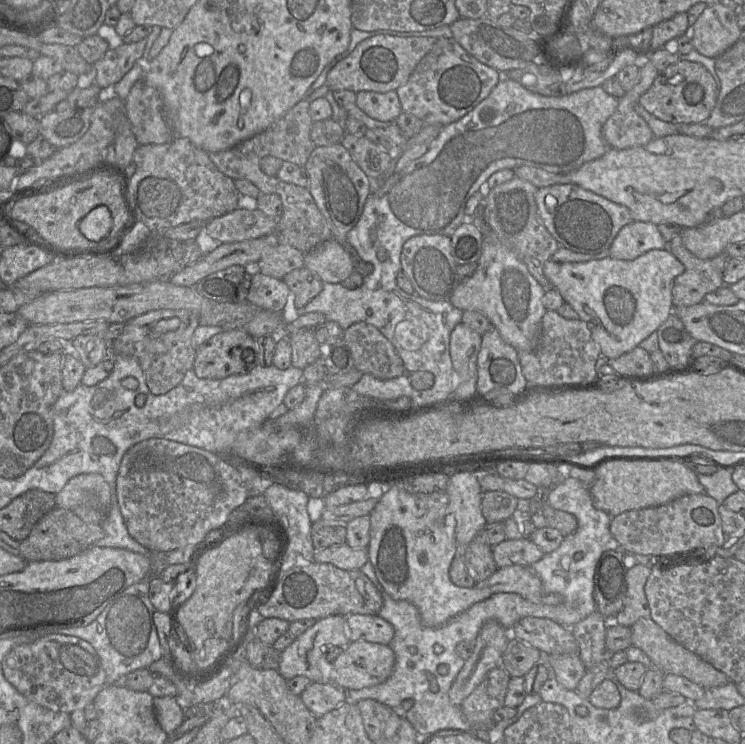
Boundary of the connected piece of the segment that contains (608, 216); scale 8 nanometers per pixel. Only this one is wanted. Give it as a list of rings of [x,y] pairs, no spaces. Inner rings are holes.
[[[557,184],[538,188],[535,195],[538,214],[548,232],[559,244],[574,252],[610,254],[610,247],[620,229],[633,220],[630,210],[577,184]]]

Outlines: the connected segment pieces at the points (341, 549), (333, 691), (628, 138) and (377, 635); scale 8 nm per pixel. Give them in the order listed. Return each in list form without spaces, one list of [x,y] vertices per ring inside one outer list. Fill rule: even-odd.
[[[346,542],[315,549],[314,562],[331,563],[343,570],[359,570],[369,560],[367,548],[352,548]]]
[[[311,682],[301,694],[311,713],[320,718],[348,700],[348,691],[331,682]]]
[[[644,59],[640,63],[638,82],[631,90],[625,92],[617,76],[607,79],[601,85],[605,92],[619,99],[616,111],[608,118],[602,128],[602,136],[610,148],[628,149],[644,146],[655,138],[647,122],[636,112],[635,106],[641,95],[651,87],[659,73],[651,61]]]
[[[351,614],[344,617],[351,641],[390,644],[394,637],[393,625],[378,614]]]

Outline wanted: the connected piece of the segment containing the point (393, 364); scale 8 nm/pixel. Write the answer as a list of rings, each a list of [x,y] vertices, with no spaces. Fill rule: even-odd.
[[[358,322],[345,330],[354,368],[380,380],[397,378],[404,373],[403,361],[393,344],[373,325]]]

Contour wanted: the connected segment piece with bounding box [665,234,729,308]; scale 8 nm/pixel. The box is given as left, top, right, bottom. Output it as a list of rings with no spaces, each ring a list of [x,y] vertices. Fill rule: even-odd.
[[[680,234],[675,235],[665,249],[685,266],[685,271],[674,280],[672,294],[675,308],[698,304],[704,301],[706,294],[724,284],[723,275],[729,259],[726,253],[700,259],[684,246]]]

